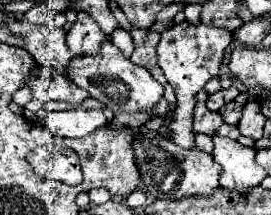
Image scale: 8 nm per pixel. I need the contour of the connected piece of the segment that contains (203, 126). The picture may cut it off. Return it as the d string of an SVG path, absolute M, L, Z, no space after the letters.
M200 90L196 94L196 108L194 108L194 132L202 132L208 136L214 136L216 130L224 124L222 116L218 112L212 112L206 108L206 98L208 94L204 90Z

